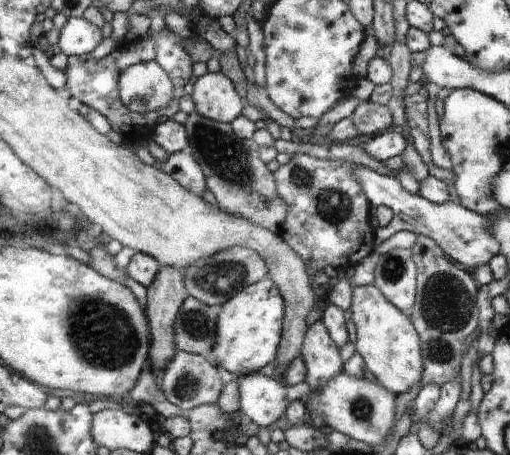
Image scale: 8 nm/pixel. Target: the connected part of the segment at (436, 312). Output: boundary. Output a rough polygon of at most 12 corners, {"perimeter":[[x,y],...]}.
{"perimeter":[[432,238],[411,249],[420,302],[408,315],[422,386],[460,378],[478,328],[476,284]]}

